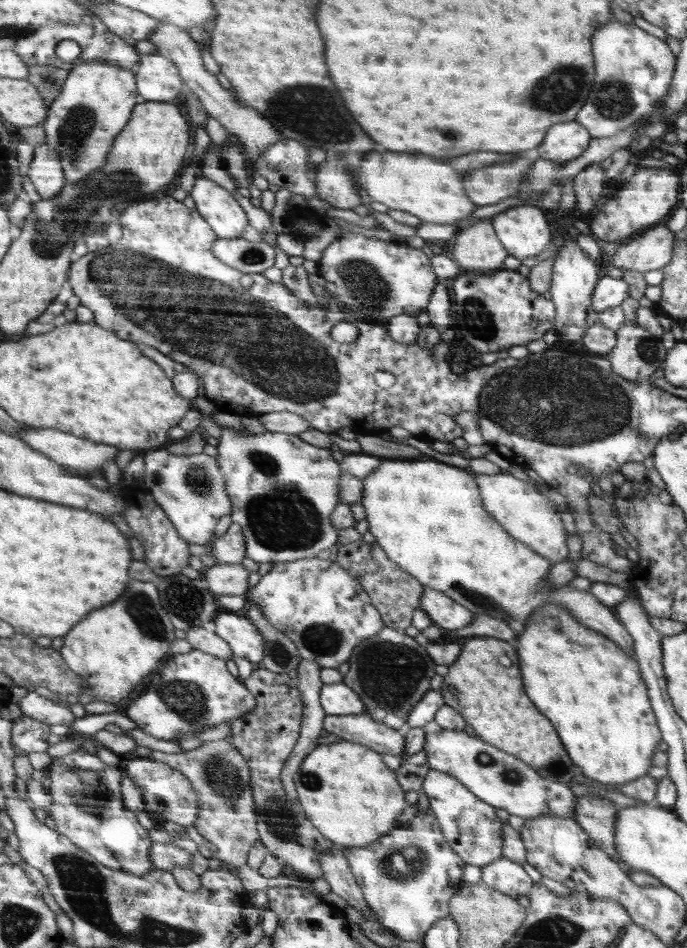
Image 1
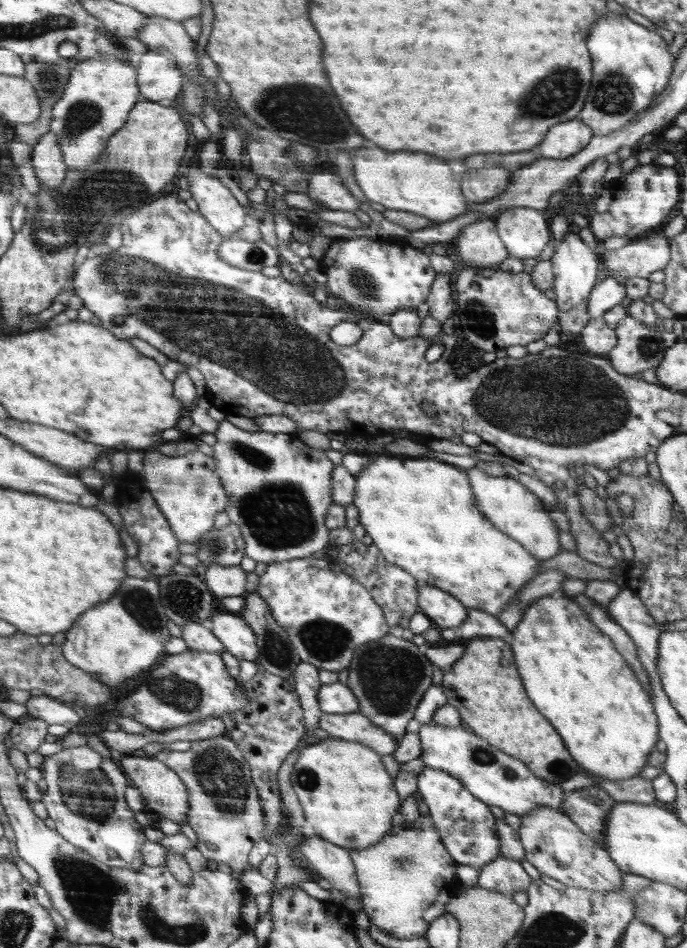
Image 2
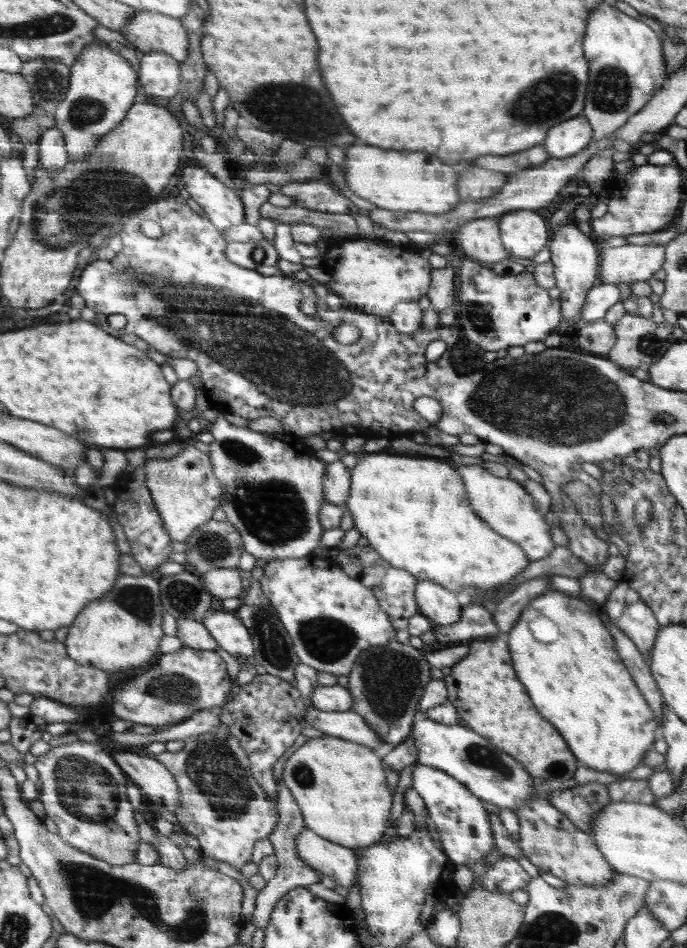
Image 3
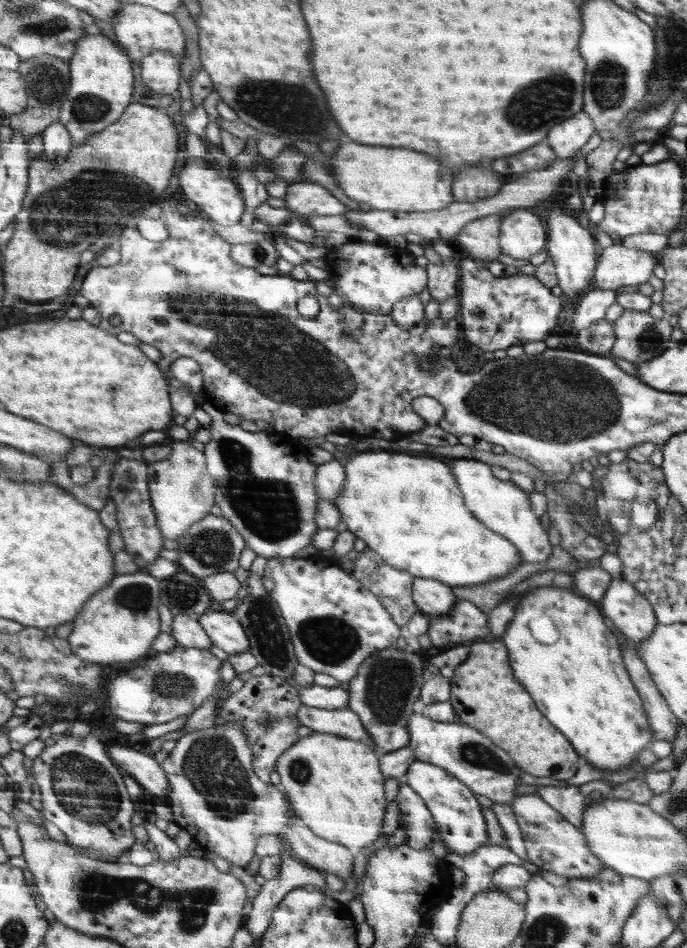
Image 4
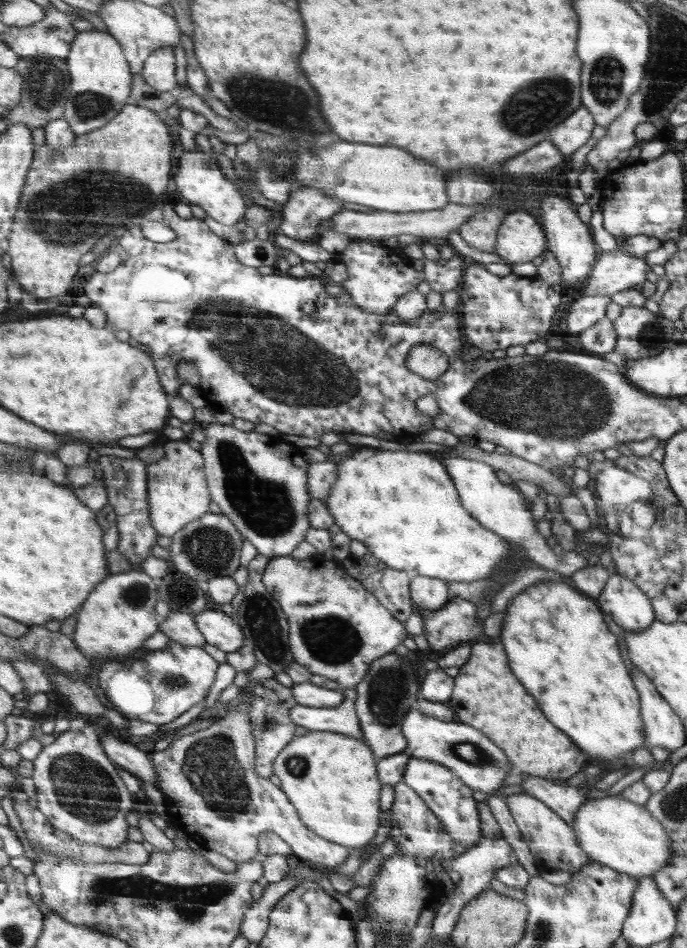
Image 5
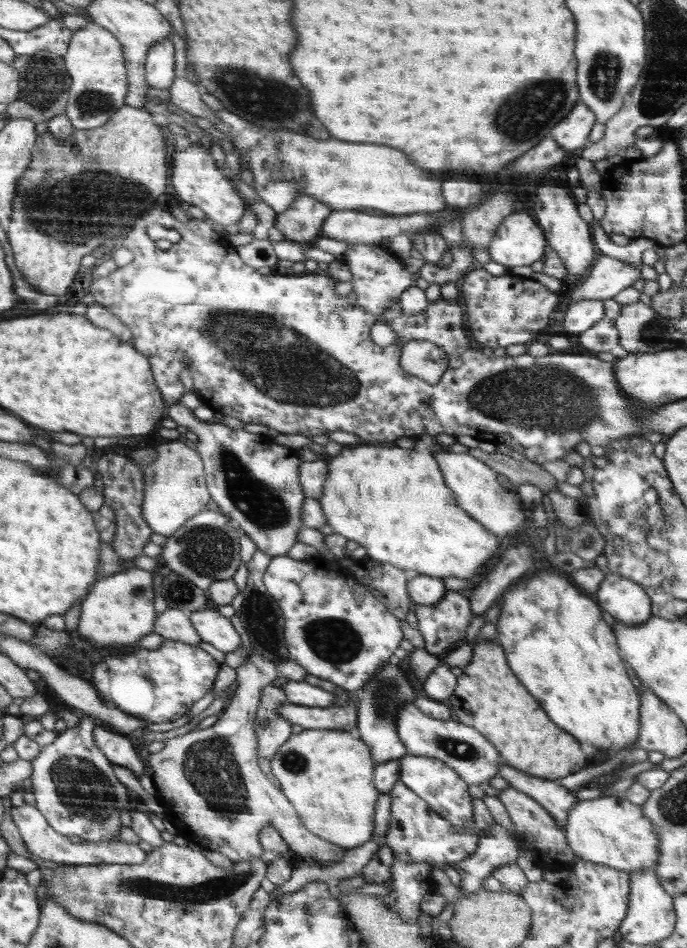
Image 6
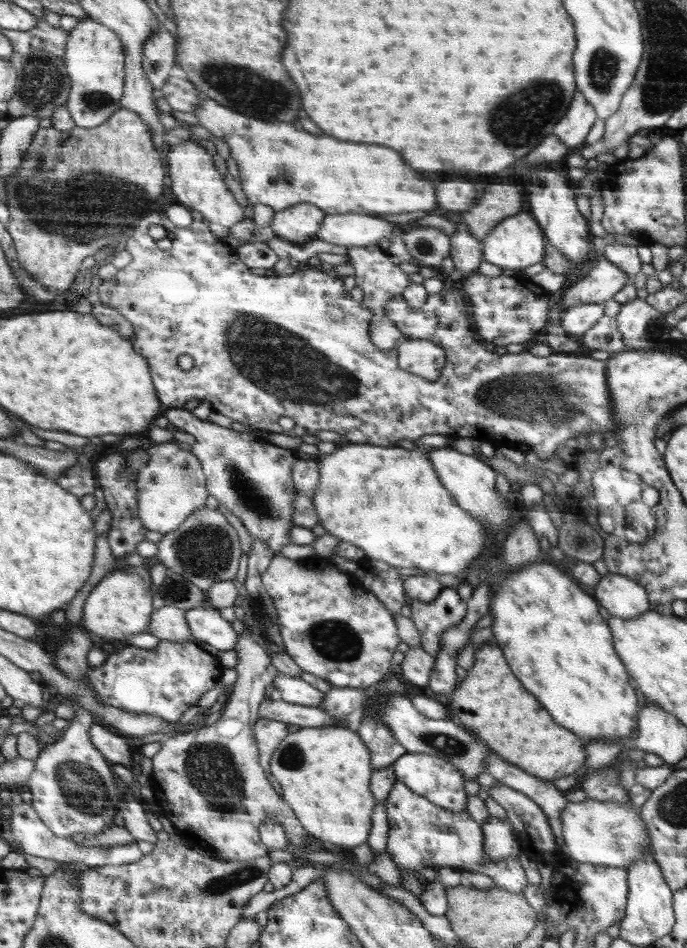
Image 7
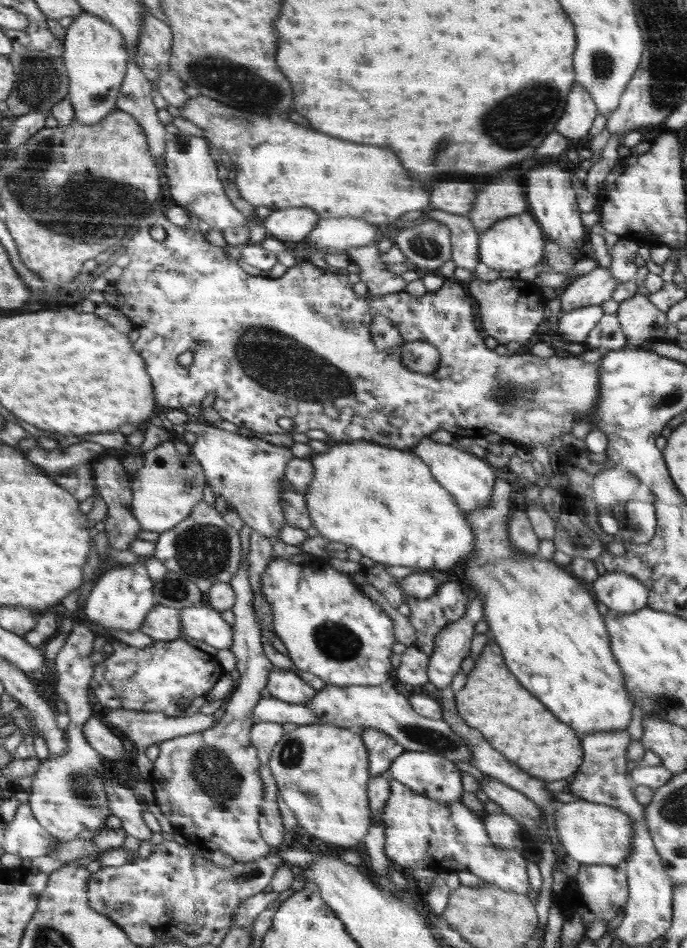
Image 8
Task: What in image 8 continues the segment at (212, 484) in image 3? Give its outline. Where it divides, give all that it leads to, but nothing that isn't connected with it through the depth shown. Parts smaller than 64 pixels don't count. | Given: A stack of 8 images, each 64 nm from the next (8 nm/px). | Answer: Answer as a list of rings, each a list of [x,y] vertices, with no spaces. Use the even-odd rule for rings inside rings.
[[[170,440],[146,454],[146,464],[133,478],[134,510],[144,530],[166,533],[192,516],[192,511],[205,500],[208,482],[206,472],[191,453],[181,454]]]

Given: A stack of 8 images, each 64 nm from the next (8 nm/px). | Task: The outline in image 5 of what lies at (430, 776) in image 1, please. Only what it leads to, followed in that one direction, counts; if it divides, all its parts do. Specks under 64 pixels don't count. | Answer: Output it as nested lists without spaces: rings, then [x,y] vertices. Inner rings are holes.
[[[410,757],[407,763],[407,769],[404,770],[403,781],[407,783],[420,798],[436,814],[437,818],[444,823],[445,828],[456,843],[464,845],[466,850],[474,847],[484,836],[482,834],[482,818],[479,816],[478,802],[472,797],[474,790],[466,786],[452,770],[446,766],[422,760],[420,758]]]

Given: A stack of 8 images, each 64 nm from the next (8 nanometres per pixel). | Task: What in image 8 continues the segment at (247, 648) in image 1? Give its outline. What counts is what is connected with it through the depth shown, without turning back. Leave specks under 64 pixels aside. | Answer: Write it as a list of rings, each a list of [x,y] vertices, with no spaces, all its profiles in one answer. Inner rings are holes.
[[[211,605],[185,608],[181,611],[181,626],[184,626],[188,636],[203,640],[218,650],[230,650],[234,645],[234,625],[222,618],[221,612]]]

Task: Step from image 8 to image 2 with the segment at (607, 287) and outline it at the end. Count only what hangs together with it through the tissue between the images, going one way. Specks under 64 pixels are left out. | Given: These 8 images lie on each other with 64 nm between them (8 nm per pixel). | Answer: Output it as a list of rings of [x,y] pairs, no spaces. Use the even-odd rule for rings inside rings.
[[[657,232],[656,235],[646,236],[644,239],[632,240],[626,246],[618,250],[603,251],[604,266],[608,270],[608,277],[614,277],[615,274],[628,279],[636,276],[637,278],[648,279],[653,272],[662,271],[671,260],[670,242],[663,238],[663,232]]]

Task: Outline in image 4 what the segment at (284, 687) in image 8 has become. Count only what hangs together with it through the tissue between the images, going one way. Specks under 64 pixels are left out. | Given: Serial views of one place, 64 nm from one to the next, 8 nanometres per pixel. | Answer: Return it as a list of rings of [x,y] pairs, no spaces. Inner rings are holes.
[[[312,684],[300,687],[300,701],[305,706],[334,710],[346,708],[350,702],[350,695],[340,686],[324,687]]]

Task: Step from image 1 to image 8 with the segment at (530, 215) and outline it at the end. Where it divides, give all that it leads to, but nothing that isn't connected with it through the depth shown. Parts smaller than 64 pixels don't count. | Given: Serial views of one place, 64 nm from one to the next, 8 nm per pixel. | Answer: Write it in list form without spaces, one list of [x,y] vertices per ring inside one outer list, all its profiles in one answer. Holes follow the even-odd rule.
[[[530,213],[504,218],[480,234],[480,262],[497,271],[520,273],[524,269],[532,268],[536,262],[542,260],[542,250],[545,250],[542,232],[538,220],[534,220]]]

